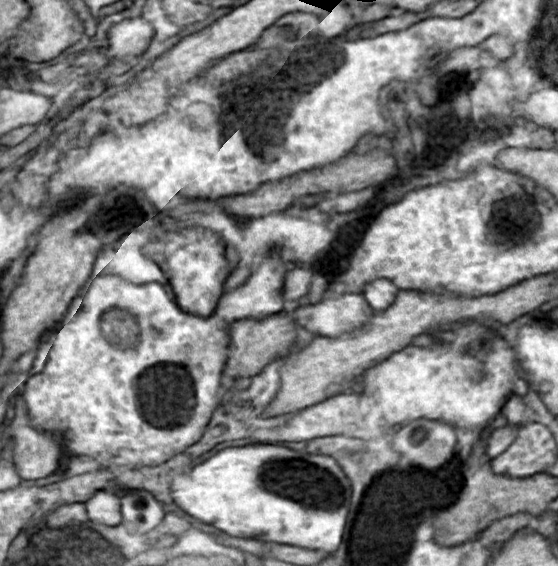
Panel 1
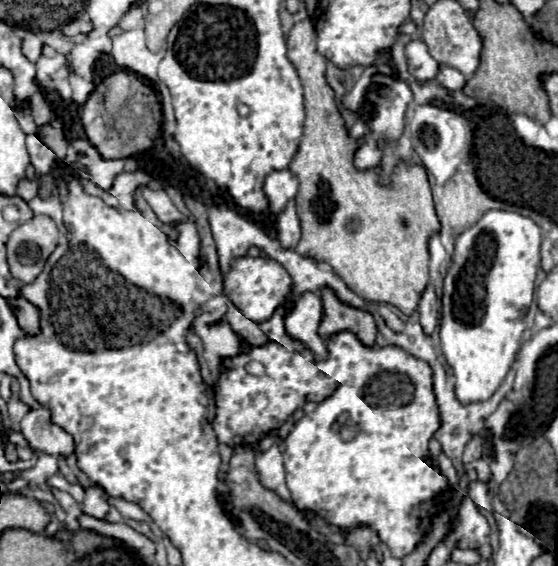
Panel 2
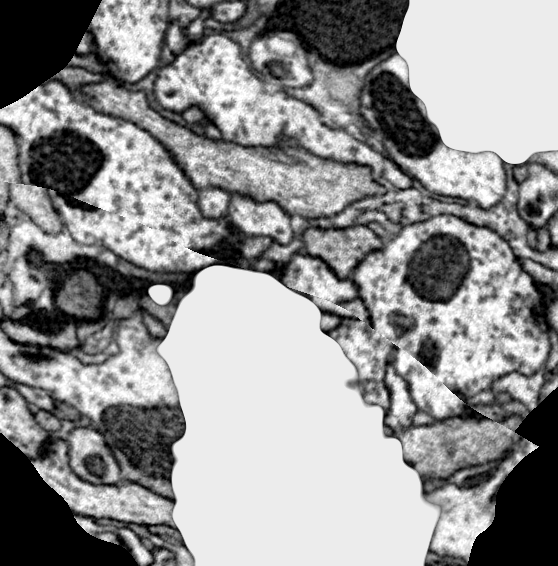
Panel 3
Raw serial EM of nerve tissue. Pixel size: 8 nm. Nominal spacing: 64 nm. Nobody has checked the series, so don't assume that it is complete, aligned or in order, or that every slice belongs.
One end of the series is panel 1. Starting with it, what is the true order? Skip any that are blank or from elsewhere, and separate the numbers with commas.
1, 3, 2

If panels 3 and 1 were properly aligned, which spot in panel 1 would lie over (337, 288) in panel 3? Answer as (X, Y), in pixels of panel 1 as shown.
(228, 313)

